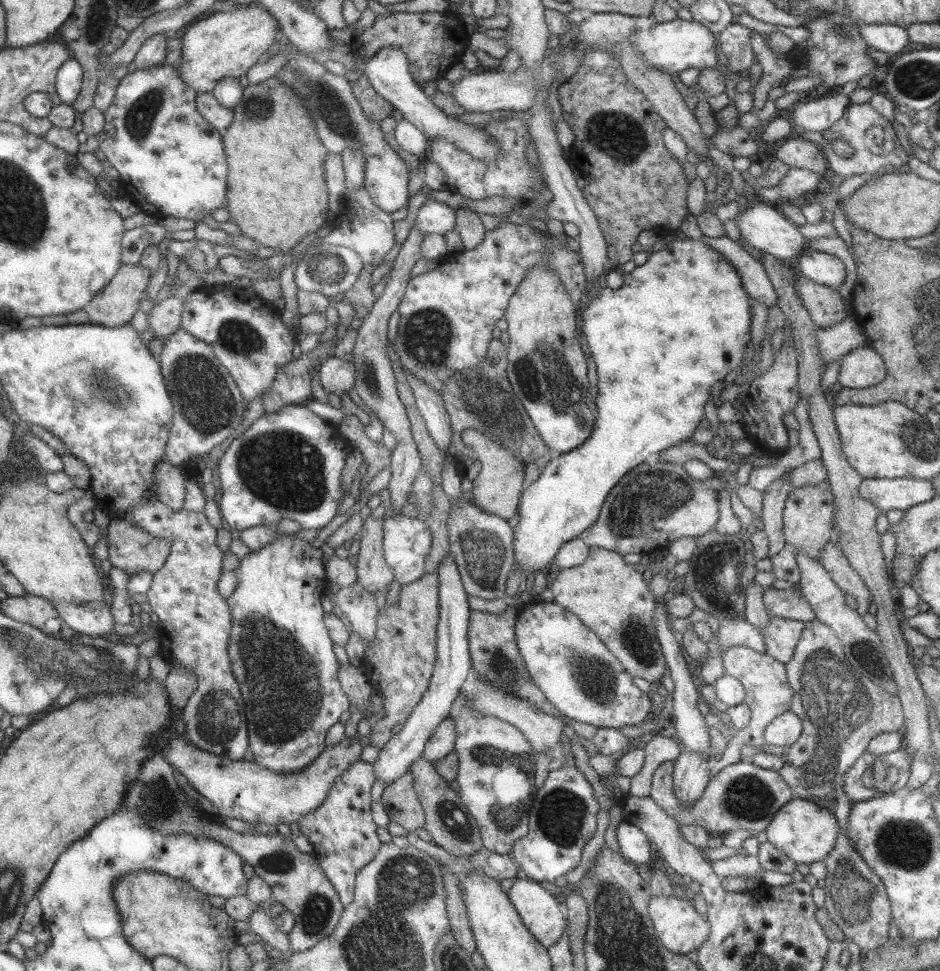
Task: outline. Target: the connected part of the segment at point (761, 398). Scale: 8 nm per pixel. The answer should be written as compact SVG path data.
M787 338L773 356L769 369L751 381L746 396L742 397L741 423L746 439L753 445L757 454L766 456L784 455L788 447L787 429L781 418L793 410L798 401L797 396L797 358L794 350L794 339Z

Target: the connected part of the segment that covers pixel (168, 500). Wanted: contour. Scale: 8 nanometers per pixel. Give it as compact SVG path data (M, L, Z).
M161 461L155 469L155 497L165 506L171 508L173 512L181 511L184 496L184 478L177 467L172 464Z

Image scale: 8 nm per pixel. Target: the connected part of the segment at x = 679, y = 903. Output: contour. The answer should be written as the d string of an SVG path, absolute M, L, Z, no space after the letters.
M652 896L648 906L654 932L669 952L693 955L707 940L708 923L694 910L689 899Z

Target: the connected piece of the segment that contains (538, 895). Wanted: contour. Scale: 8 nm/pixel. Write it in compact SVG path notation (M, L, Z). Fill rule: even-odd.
M515 879L507 898L522 924L545 948L555 944L566 930L565 911L552 893L531 879Z

